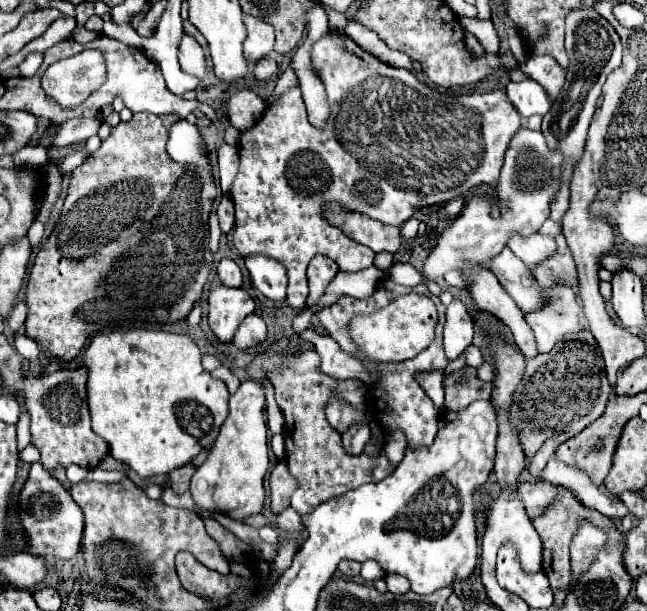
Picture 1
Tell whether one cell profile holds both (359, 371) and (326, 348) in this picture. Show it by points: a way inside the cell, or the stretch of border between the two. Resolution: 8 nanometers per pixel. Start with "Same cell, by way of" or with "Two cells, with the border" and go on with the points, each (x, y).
Same cell, by way of (330, 369)

